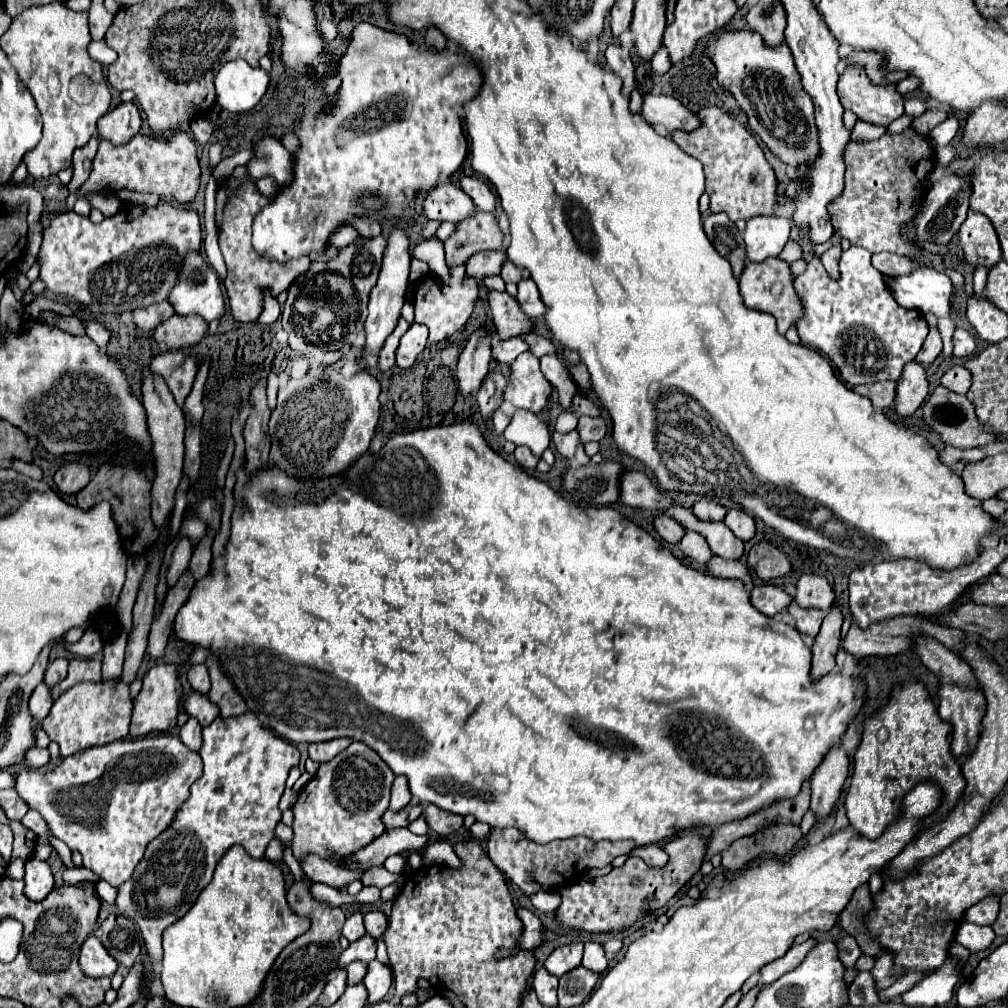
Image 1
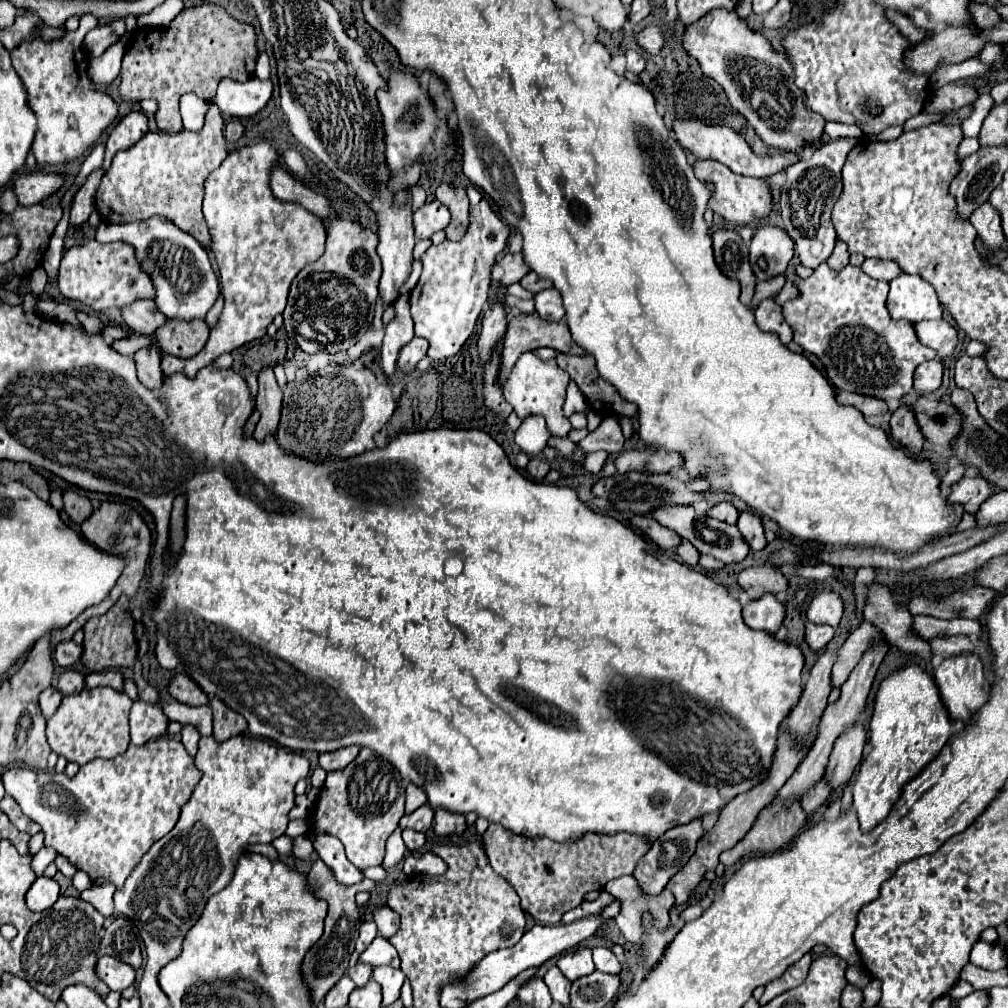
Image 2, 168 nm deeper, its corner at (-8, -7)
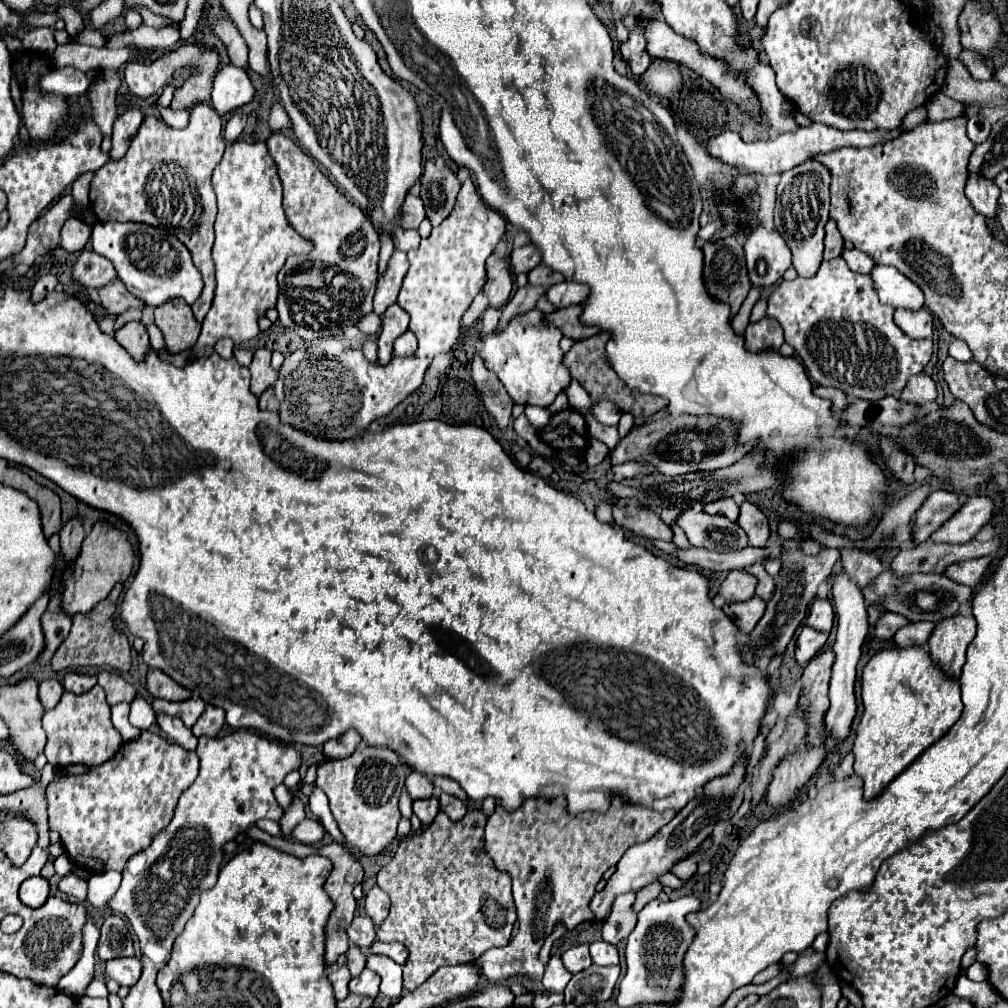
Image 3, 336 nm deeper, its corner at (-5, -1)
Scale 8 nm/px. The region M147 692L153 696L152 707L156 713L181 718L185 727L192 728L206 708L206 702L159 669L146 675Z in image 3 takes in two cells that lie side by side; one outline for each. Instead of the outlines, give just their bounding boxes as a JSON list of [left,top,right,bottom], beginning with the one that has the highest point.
[[145,669,193,702],[153,695,206,728]]

